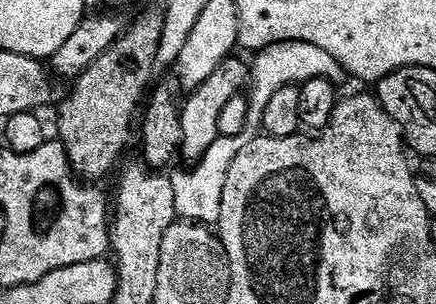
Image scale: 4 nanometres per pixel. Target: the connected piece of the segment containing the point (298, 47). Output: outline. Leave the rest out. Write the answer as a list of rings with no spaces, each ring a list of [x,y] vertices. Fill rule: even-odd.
[[[282,42],[270,45],[255,54],[251,64],[251,79],[246,97],[249,105],[245,129],[236,136],[219,136],[212,148],[190,171],[171,172],[173,192],[175,194],[176,211],[181,220],[196,222],[203,225],[216,225],[220,217],[220,204],[223,200],[224,180],[232,167],[236,156],[256,139],[262,131],[265,106],[277,90],[301,86],[310,80],[328,80],[337,88],[343,88],[350,76],[344,67],[327,51],[306,42]],[[255,59],[255,60],[254,60]],[[193,171],[193,172],[192,172]]]

